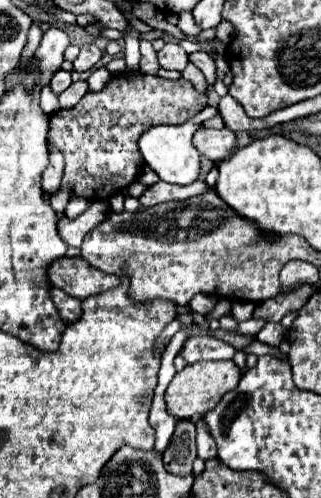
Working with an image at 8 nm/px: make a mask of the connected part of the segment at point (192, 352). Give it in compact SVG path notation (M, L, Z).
M210 336L188 338L182 346L180 356L190 364L196 360L232 359L236 349L221 339Z

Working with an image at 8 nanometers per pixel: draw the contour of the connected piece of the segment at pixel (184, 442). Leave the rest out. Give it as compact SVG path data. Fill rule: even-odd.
M180 420L176 422L176 430L172 440L162 456L164 468L170 474L190 474L192 462L196 458L196 424L194 420Z

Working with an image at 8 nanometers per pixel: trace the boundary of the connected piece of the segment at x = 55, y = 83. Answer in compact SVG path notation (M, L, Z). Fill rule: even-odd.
M58 70L58 72L52 76L52 80L50 80L50 88L52 88L52 92L56 92L56 94L62 94L70 84L72 84L72 76L70 76L70 72L66 72L66 70Z

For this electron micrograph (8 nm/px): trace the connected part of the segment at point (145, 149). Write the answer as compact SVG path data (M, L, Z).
M206 106L198 116L194 116L190 122L184 122L180 126L154 126L148 132L144 132L140 136L140 152L146 160L146 164L158 172L160 180L170 182L170 184L178 184L178 186L188 186L192 182L198 180L198 172L200 172L200 162L198 162L198 152L192 146L192 136L198 130L200 124L204 124L204 120L212 118L218 114L218 108L214 106Z

